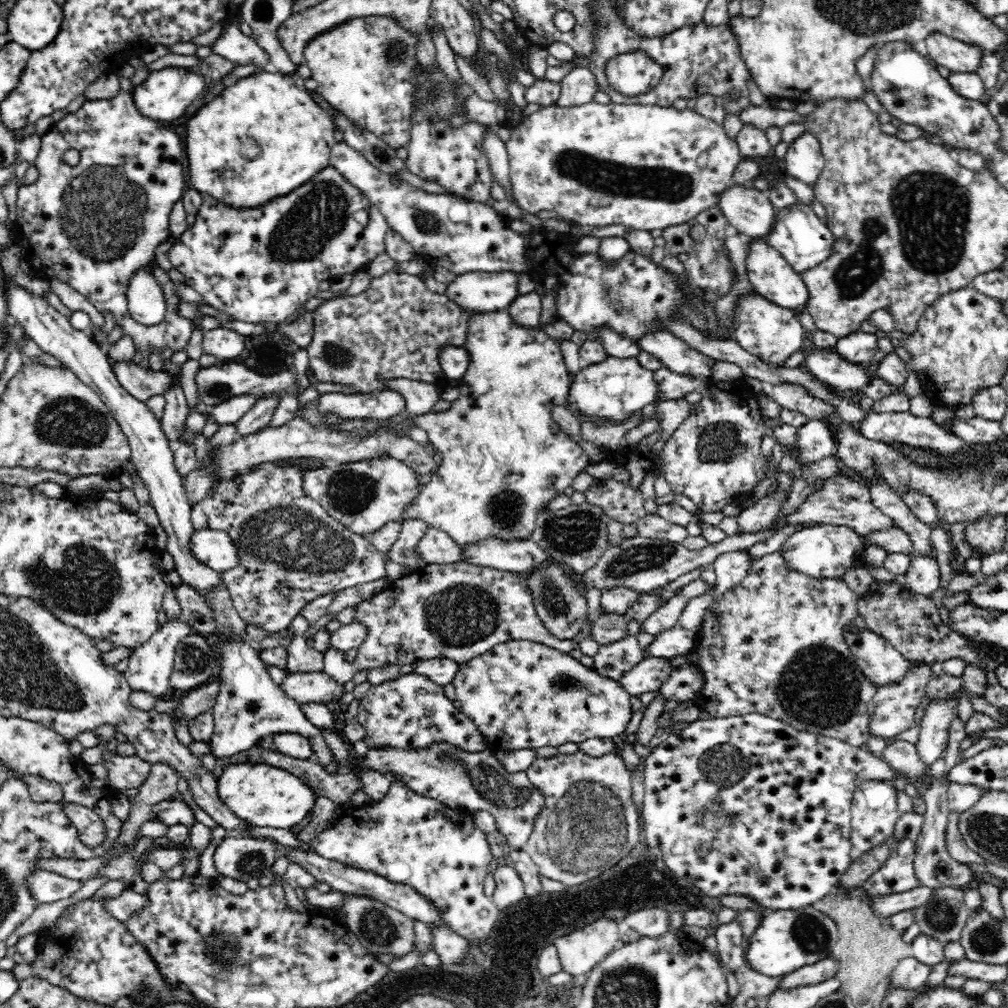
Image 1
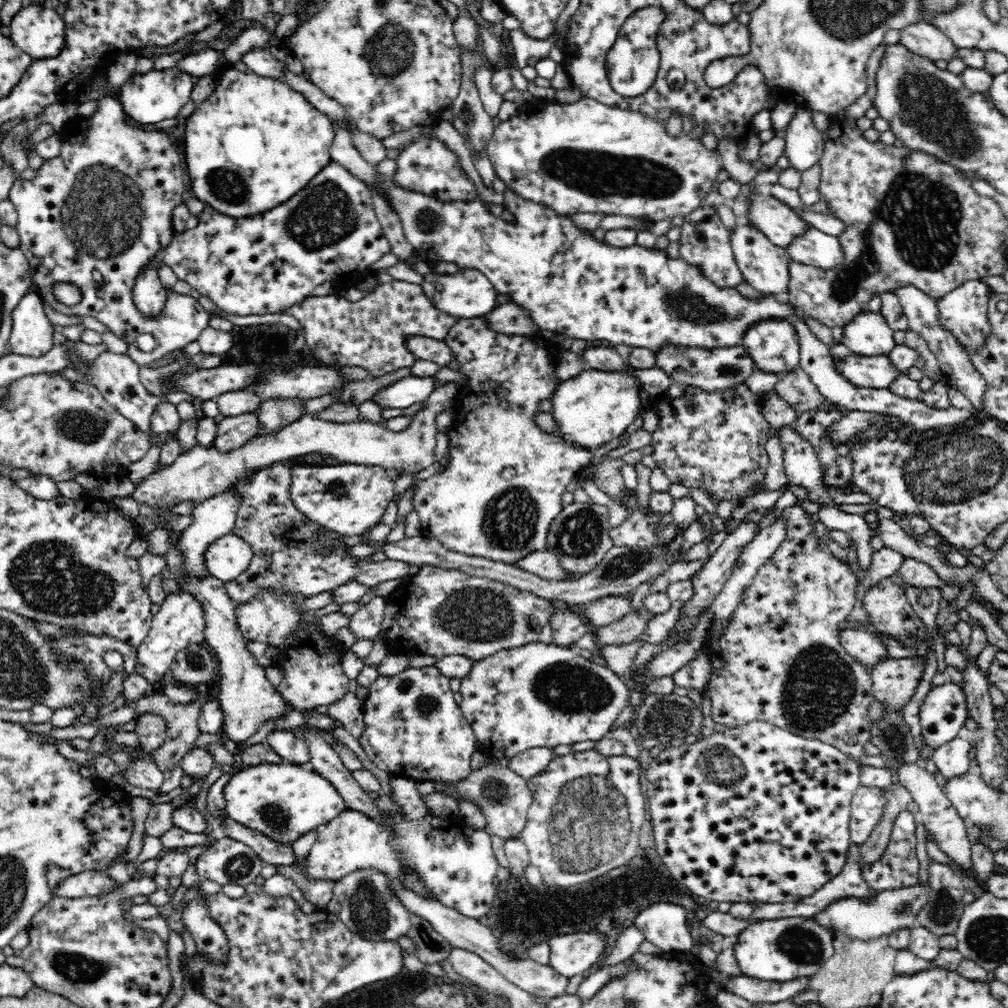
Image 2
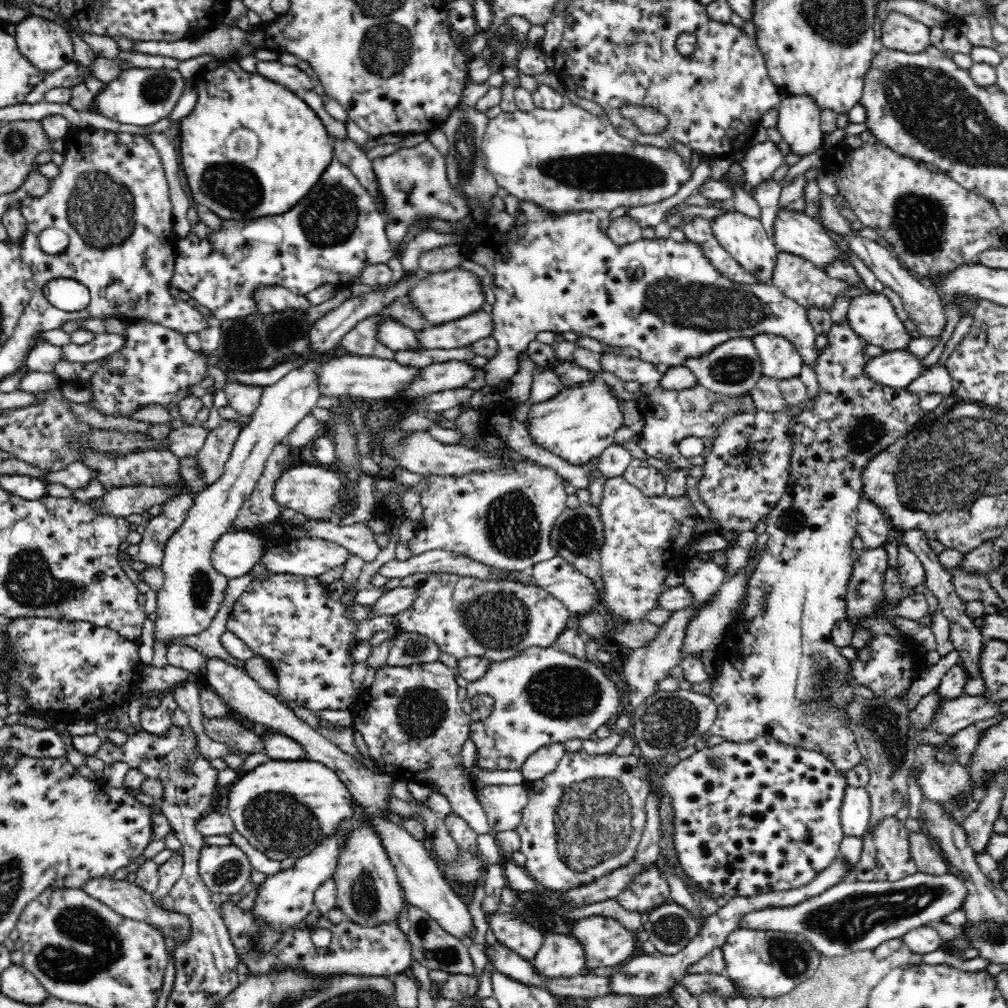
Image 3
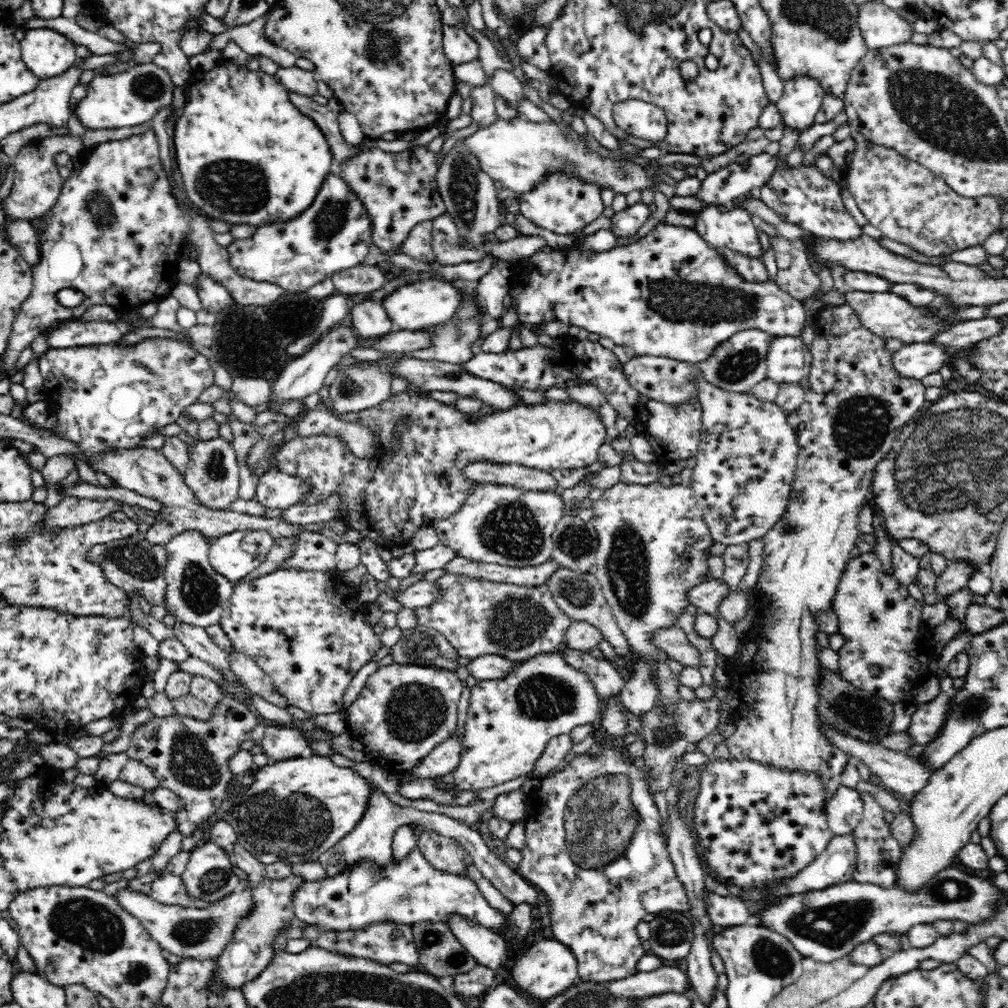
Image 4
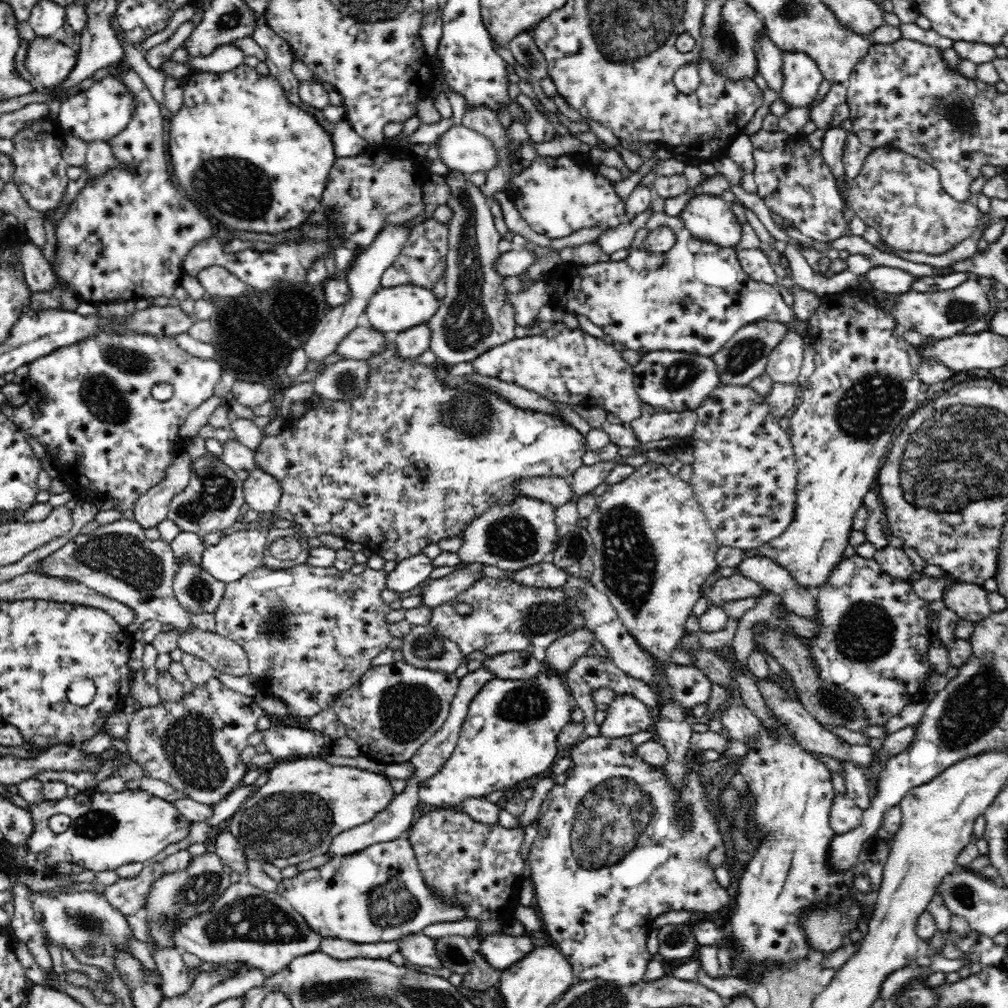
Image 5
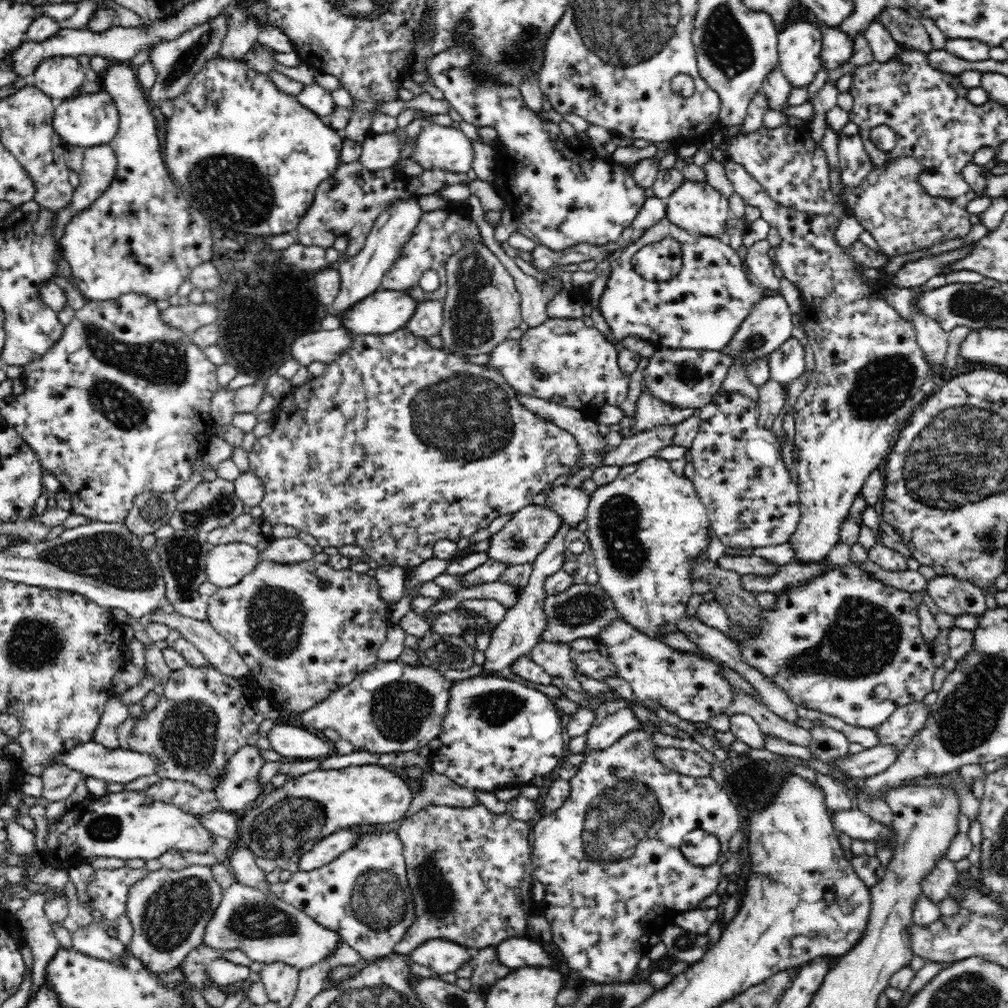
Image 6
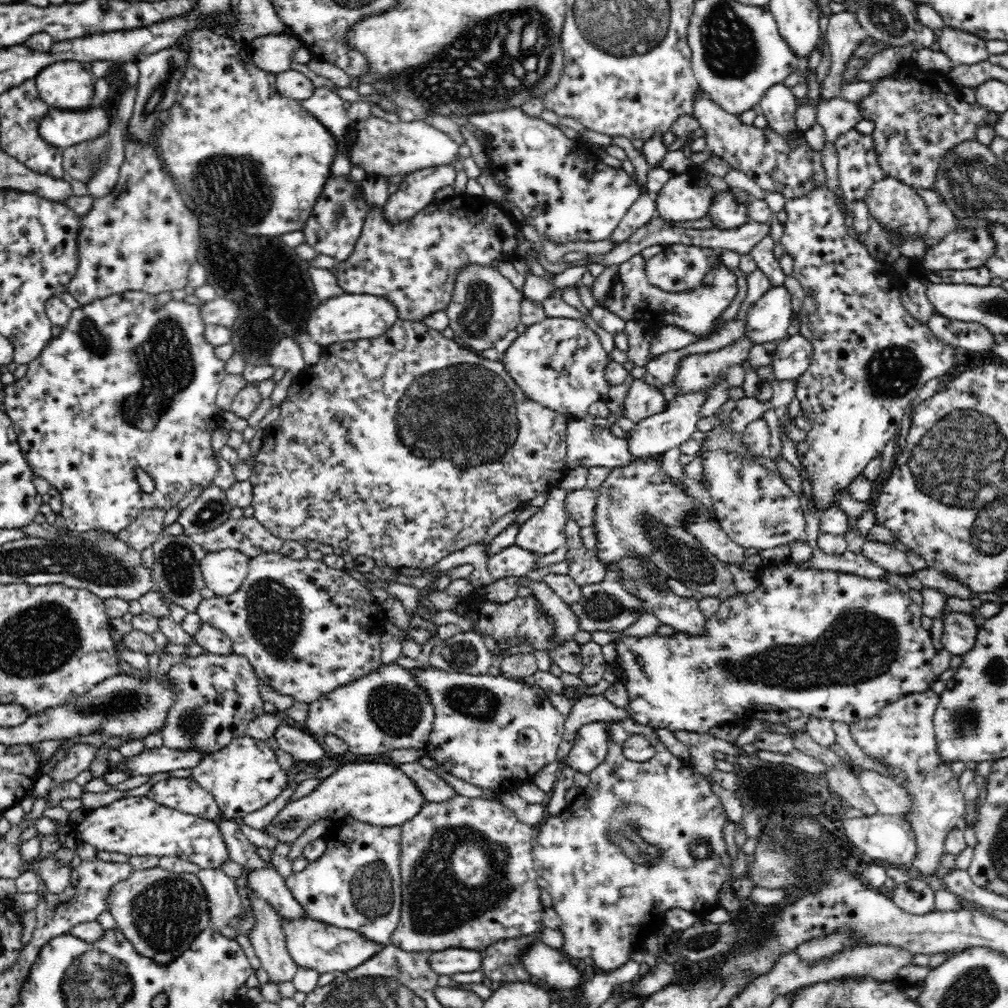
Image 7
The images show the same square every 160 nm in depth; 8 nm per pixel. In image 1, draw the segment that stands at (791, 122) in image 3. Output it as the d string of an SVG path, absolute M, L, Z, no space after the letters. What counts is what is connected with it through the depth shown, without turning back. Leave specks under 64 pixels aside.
M805 130L794 142L788 144L784 164L787 174L813 186L825 164L818 138Z

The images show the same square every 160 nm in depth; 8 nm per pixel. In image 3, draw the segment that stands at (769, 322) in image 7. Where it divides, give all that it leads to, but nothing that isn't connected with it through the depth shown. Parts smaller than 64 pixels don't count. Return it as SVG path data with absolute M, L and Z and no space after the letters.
M737 337L714 347L700 358L689 358L683 362L696 375L698 385L726 396L748 393L763 377L761 360L752 337Z

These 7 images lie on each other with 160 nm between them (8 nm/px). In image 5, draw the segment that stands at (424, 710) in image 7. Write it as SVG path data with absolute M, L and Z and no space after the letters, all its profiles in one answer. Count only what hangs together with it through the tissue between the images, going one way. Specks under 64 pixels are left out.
M392 662L370 668L359 682L334 698L330 710L344 725L345 736L361 746L362 754L372 755L384 765L404 762L444 724L458 685L454 673Z

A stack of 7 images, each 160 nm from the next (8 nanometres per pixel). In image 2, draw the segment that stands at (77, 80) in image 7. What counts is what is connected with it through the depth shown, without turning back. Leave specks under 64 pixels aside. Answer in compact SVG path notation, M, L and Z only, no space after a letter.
M24 5L9 25L14 45L34 61L58 58L65 44L65 22L55 9Z

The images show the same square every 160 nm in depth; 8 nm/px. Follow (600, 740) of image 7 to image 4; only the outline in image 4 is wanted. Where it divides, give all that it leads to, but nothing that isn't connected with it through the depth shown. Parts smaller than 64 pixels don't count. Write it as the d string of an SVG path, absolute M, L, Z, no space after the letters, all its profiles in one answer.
M637 657L627 669L630 679L619 692L618 697L622 711L630 712L641 722L641 718L656 707L656 684L644 660Z

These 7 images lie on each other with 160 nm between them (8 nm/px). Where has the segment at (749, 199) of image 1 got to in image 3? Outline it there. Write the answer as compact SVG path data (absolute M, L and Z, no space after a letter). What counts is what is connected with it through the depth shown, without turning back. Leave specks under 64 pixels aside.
M788 208L779 209L774 226L773 240L778 249L809 260L819 273L822 273L825 266L831 265L833 262L849 261L847 253L837 245L826 229L818 223L818 220L804 212L790 211Z

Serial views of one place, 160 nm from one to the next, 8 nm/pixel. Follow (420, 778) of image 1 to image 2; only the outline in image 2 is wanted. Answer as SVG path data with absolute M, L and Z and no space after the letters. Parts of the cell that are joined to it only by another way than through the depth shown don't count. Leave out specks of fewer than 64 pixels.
M496 763L472 771L468 778L462 779L457 785L447 789L441 785L438 792L444 792L452 798L455 796L455 798L471 800L484 814L490 830L504 840L520 837L519 834L526 824L527 812L533 801L533 794L527 785L527 780L509 767L504 767L504 764L500 767Z

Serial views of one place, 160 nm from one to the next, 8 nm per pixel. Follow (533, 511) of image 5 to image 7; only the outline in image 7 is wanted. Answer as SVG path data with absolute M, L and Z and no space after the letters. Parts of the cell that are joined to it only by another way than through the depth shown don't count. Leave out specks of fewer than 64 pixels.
M556 486L546 493L547 501L531 518L522 523L516 546L544 556L566 543L566 495L573 490Z

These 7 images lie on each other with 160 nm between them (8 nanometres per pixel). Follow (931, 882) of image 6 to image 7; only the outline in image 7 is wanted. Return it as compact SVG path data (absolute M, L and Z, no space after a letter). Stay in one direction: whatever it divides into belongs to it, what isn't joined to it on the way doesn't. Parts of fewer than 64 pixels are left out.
M931 688L906 694L878 710L878 714L848 724L856 745L872 759L884 763L888 776L902 785L912 797L911 810L903 817L911 824L917 839L918 852L911 867L924 876L944 871L938 860L945 853L946 836L965 815L967 798L971 795L961 788L949 763L944 762L937 751L933 716L939 698L940 695Z

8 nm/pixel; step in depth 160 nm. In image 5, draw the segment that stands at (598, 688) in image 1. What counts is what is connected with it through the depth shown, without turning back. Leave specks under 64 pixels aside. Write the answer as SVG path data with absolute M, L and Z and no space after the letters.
M548 668L530 680L490 680L471 700L450 758L436 774L418 782L419 800L435 808L452 808L459 806L464 798L486 797L496 790L515 787L529 778L547 775L558 752L557 736L571 720L570 714L576 707L568 690L564 679Z

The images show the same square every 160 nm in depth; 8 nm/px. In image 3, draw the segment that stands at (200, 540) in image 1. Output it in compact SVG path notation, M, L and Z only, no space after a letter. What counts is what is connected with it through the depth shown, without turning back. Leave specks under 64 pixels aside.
M228 531L211 553L214 569L229 580L249 574L266 552L266 540L252 531Z

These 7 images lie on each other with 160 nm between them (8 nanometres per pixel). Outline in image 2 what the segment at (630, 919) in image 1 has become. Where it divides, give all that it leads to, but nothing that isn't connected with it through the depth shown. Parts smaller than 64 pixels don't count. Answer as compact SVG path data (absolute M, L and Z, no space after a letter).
M672 902L653 904L636 917L635 925L642 931L645 940L661 948L665 954L690 952L694 939L686 910Z

